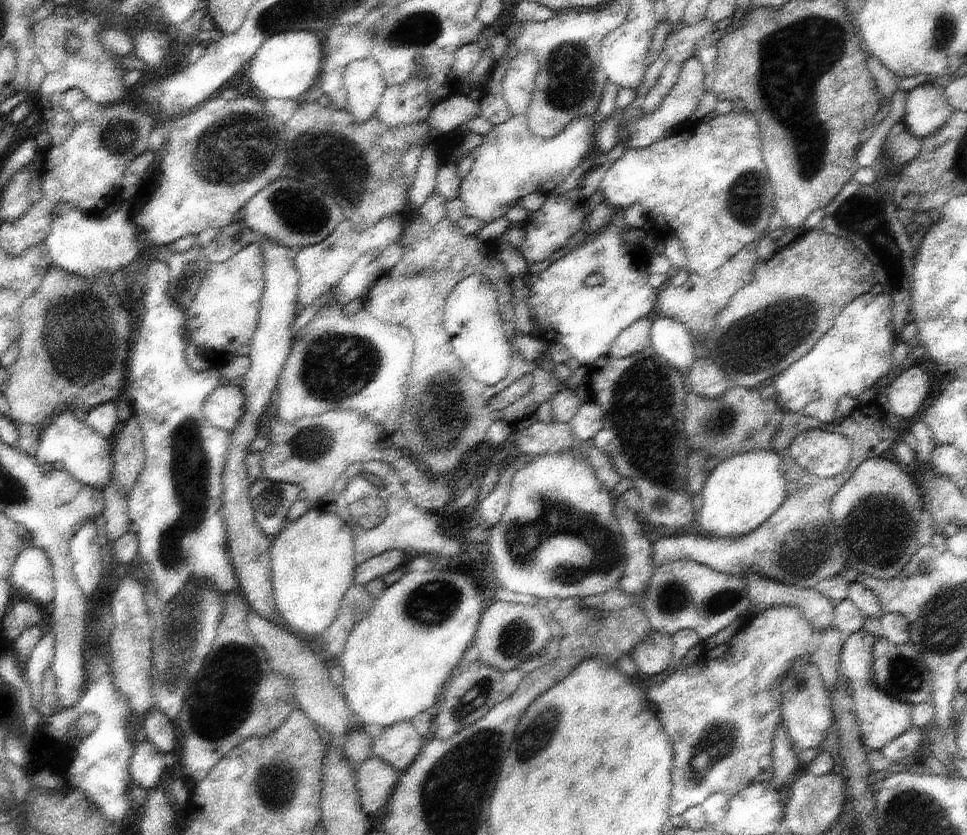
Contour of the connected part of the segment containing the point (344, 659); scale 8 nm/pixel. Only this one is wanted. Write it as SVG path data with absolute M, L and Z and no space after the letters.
M429 570L429 572L405 572L395 584L391 584L371 606L367 614L349 632L343 654L339 656L343 670L343 694L349 708L355 712L363 726L379 724L381 728L393 726L395 722L411 722L421 712L433 708L443 698L443 688L449 678L465 666L465 652L473 646L479 622L483 618L487 602L477 594L471 580L459 572Z

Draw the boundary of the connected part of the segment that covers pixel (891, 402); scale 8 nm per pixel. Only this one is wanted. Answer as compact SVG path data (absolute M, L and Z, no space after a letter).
M915 364L903 374L899 374L891 386L883 392L881 404L885 412L899 416L899 420L911 418L913 414L921 414L923 400L929 396L931 390L929 374L923 366Z

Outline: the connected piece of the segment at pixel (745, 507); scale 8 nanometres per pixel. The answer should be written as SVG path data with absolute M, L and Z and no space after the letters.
M753 450L745 454L737 454L729 460L723 460L715 466L715 470L709 474L703 490L699 492L703 496L703 508L697 512L695 522L701 526L701 534L705 536L717 536L717 538L741 538L753 530L757 530L761 524L765 524L787 500L787 480L785 480L785 466L783 458L771 450Z

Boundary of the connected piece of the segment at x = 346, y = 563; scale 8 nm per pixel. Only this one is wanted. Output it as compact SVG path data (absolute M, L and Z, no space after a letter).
M309 508L307 514L297 518L293 524L283 526L275 538L271 538L271 584L275 610L283 618L285 626L295 634L309 634L323 638L331 624L337 620L341 600L345 592L355 584L355 540L351 528L337 516L325 510Z

